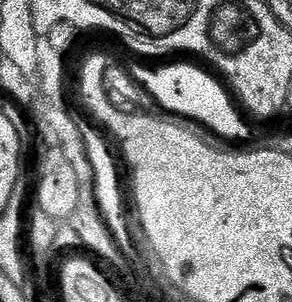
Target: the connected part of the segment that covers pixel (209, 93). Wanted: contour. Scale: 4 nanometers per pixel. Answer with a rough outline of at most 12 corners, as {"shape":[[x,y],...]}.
{"shape":[[160,65],[148,87],[226,135],[253,134],[211,70]]}

